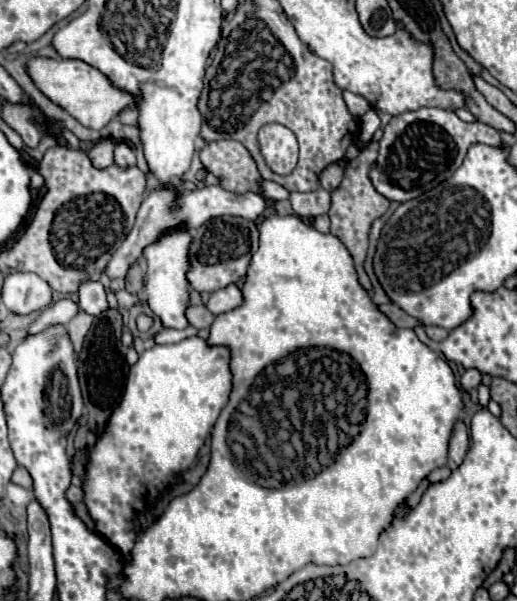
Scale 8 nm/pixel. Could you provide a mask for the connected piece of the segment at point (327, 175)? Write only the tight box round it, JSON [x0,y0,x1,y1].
[319,163,343,191]

